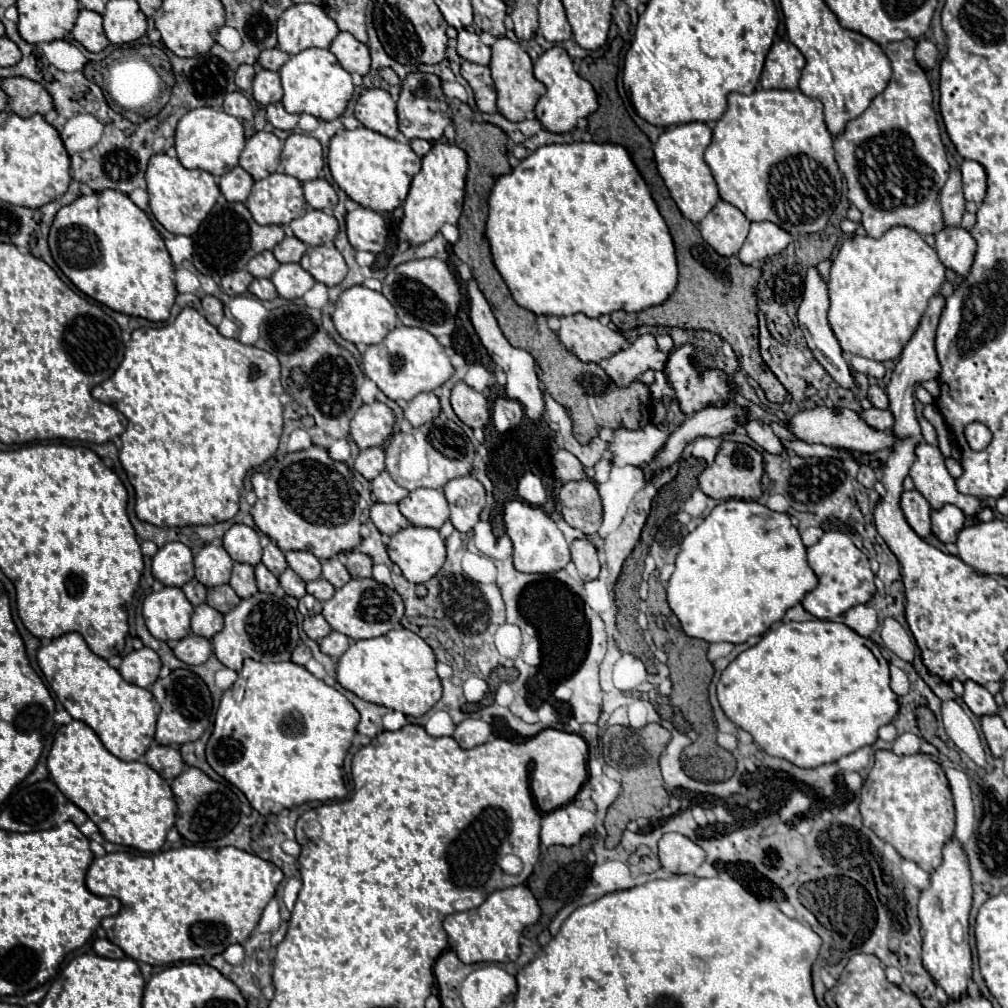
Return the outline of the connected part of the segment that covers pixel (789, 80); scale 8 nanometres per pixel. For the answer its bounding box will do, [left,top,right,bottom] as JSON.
[760,39,804,89]

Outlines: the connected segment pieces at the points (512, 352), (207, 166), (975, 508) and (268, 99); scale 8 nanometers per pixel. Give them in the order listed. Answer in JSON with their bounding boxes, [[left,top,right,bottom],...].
[[468,279,546,421],[174,107,246,177],[910,443,982,525],[252,69,282,105]]

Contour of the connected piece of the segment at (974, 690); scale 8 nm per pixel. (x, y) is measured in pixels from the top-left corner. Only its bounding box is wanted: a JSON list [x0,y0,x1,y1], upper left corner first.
[962,681,998,717]

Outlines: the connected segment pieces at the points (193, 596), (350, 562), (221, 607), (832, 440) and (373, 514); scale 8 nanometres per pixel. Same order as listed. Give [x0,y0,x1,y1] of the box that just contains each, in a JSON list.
[[182,579,206,607],[344,551,372,579],[206,585,240,615],[786,407,894,453],[370,503,410,535]]

